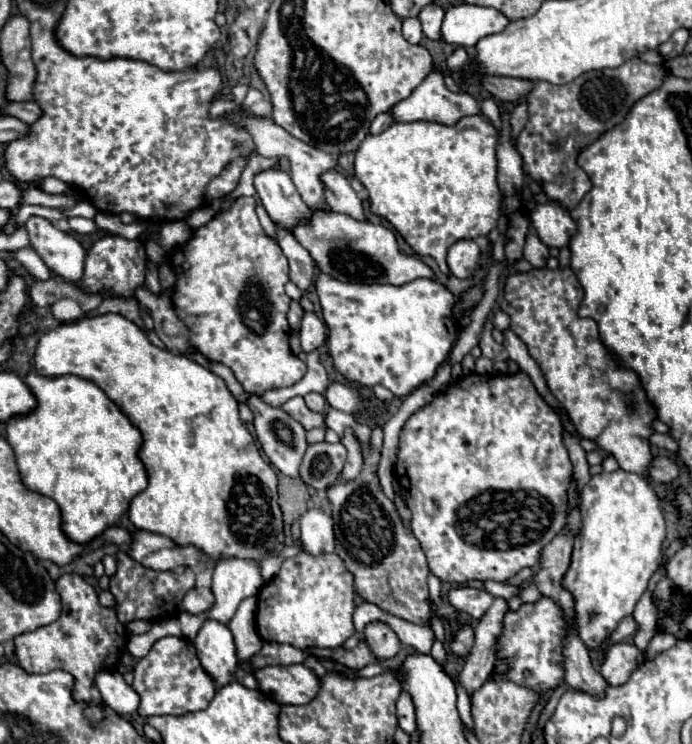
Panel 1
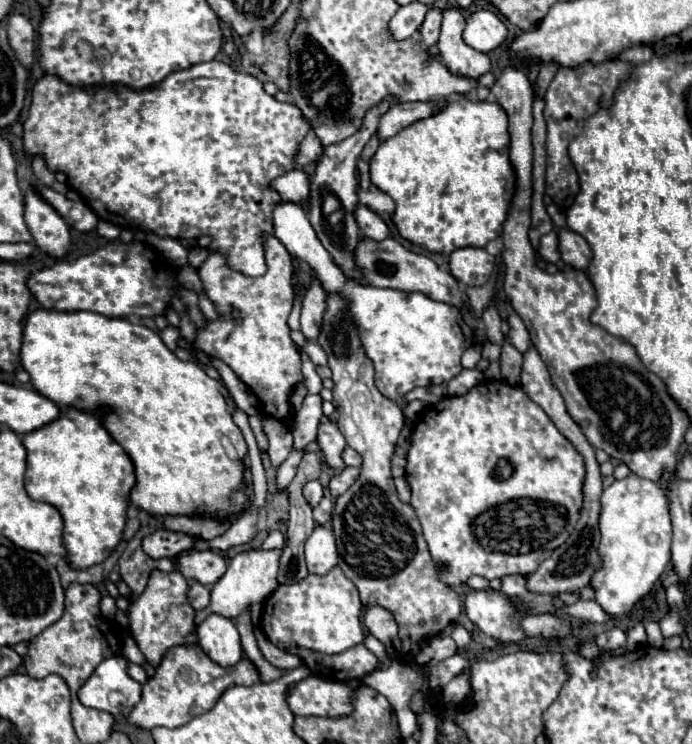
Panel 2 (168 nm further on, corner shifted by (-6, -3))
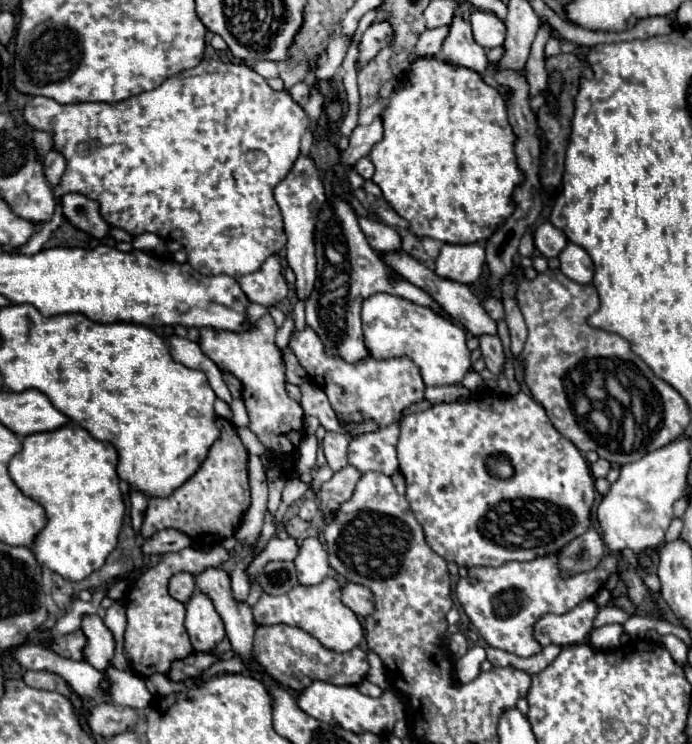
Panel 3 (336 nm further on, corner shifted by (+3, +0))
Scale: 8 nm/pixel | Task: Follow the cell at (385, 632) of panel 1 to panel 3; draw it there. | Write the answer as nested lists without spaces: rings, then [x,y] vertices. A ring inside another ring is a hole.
[[[347,582],[343,586],[343,604],[349,606],[357,616],[369,616],[373,614],[373,594],[365,586],[359,586],[355,582]]]

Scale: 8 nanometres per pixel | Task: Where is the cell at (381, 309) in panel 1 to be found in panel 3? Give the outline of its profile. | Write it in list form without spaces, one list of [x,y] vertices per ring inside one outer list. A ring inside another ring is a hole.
[[[375,294],[363,302],[363,334],[369,354],[377,360],[391,356],[409,356],[423,374],[427,386],[461,384],[471,368],[471,352],[465,344],[465,330],[453,320],[447,320],[425,306],[391,294]]]

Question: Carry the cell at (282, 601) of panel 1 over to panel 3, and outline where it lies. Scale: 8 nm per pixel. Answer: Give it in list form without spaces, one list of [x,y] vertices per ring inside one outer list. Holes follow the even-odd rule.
[[[325,578],[317,586],[295,586],[291,592],[281,596],[263,594],[259,602],[253,606],[253,616],[257,626],[269,624],[289,624],[297,626],[311,636],[315,636],[325,648],[333,652],[347,652],[361,644],[363,640],[363,626],[355,612],[341,602],[341,586],[335,578]]]

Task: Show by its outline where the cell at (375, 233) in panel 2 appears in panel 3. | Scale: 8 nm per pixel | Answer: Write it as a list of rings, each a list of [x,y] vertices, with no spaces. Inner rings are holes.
[[[369,218],[359,220],[363,234],[367,236],[367,242],[373,250],[401,250],[401,236],[395,228],[387,226],[385,222],[373,222]]]

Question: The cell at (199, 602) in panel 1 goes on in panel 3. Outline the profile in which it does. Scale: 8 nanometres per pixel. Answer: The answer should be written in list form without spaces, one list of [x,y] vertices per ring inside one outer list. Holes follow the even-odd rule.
[[[179,572],[173,574],[173,578],[169,580],[169,594],[179,600],[179,602],[187,602],[195,592],[195,580],[189,572]]]

